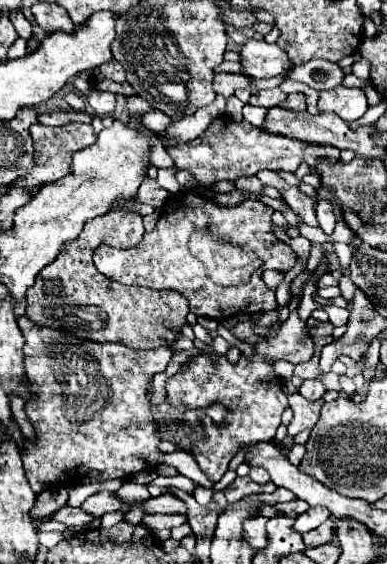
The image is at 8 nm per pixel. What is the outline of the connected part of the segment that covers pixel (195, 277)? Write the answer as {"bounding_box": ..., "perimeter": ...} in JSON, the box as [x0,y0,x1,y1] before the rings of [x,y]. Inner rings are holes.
{"bounding_box":[93,192,295,320],"perimeter":[[[195,192],[171,194],[162,208],[155,230],[151,234],[145,234],[137,246],[121,250],[121,248],[101,244],[95,250],[93,262],[95,262],[97,270],[101,274],[105,274],[107,278],[113,278],[121,284],[177,290],[189,300],[193,314],[207,316],[213,320],[227,320],[239,312],[259,314],[259,312],[275,308],[277,306],[275,292],[271,292],[263,284],[262,271],[281,270],[281,272],[287,272],[287,270],[291,270],[295,266],[295,254],[287,244],[281,242],[271,232],[273,208],[269,208],[257,200],[243,200],[237,206],[219,206],[219,204],[213,204],[202,197],[205,196]],[[200,229],[209,230],[215,238],[222,236],[229,238],[233,244],[235,242],[245,244],[250,250],[257,252],[263,261],[262,271],[253,272],[253,276],[247,284],[215,288],[213,280],[209,280],[209,276],[205,274],[205,266],[197,258],[191,256],[189,246],[187,246],[190,235]],[[247,242],[251,242],[251,244],[247,244]]]}

